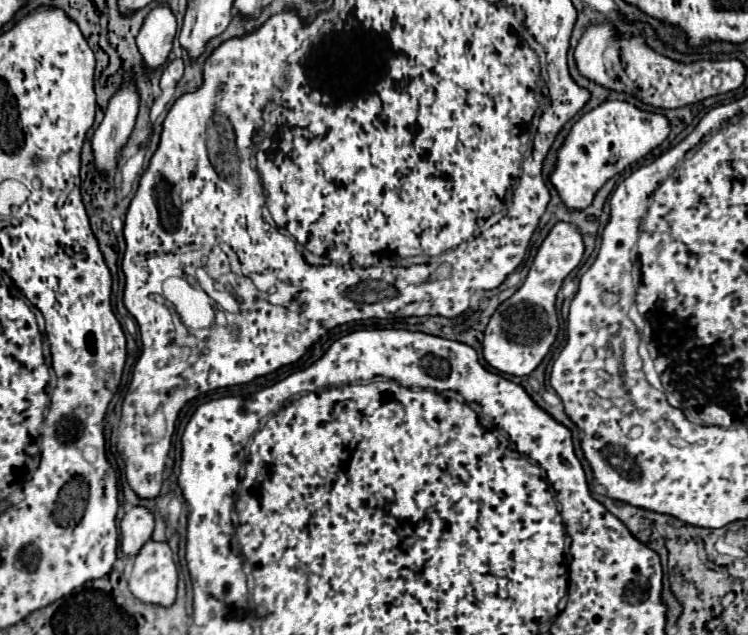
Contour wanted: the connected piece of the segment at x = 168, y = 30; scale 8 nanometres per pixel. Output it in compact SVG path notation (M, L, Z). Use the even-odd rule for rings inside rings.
M167 5L155 7L145 17L145 23L137 35L137 49L149 73L161 69L167 63L175 33L177 33L177 21Z

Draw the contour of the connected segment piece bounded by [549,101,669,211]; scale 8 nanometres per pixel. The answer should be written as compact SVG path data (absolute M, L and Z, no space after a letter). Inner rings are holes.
M605 101L573 125L557 153L557 163L549 181L567 209L583 211L607 179L619 175L627 165L661 145L667 135L669 121L663 115L641 111L625 101Z

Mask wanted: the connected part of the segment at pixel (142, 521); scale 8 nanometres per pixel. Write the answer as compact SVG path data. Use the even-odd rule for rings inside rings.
M131 507L119 523L121 527L121 551L133 561L137 551L151 539L153 515L145 507Z

